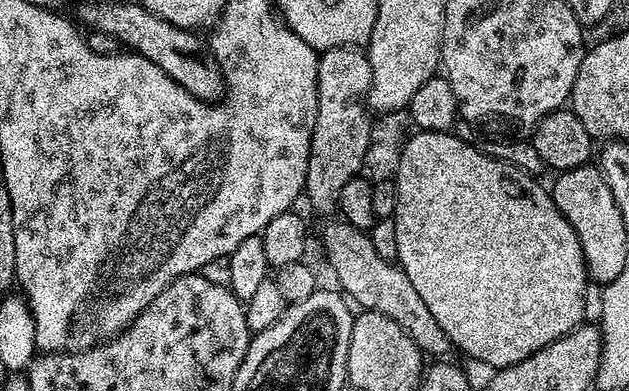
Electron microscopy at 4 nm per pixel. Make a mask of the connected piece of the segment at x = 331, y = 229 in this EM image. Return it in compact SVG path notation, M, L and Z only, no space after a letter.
M341 220L326 222L322 226L322 250L326 253L326 262L330 265L331 272L338 277L339 284L343 286L341 289L351 299L354 297L362 310L380 312L388 316L388 320L396 320L396 324L400 324L400 328L408 332L408 336L418 345L423 355L430 357L431 354L431 359L434 360L447 357L445 354L452 350L448 332L444 332L444 328L436 324L428 304L420 300L416 288L412 288L412 280L408 280L402 267L386 262L380 252L372 248L372 240L367 231L352 228L352 224Z

